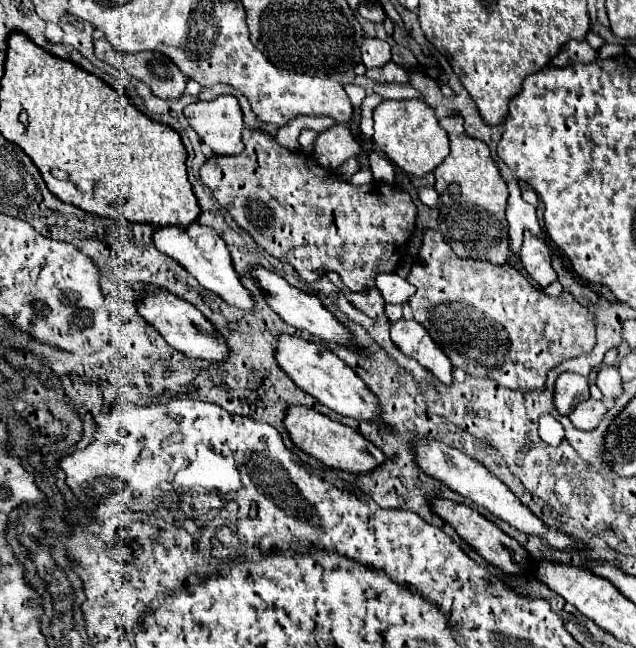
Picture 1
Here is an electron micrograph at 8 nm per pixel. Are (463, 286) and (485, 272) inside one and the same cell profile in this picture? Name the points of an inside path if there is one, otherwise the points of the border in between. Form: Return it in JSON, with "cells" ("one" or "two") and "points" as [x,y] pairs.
{"cells":"one","points":[[473,280]]}

